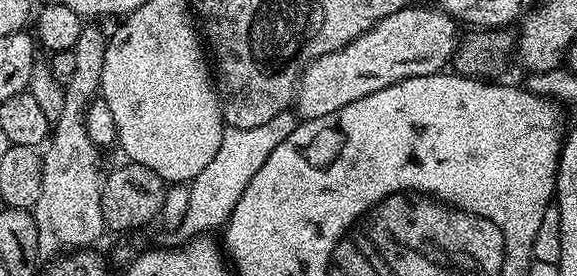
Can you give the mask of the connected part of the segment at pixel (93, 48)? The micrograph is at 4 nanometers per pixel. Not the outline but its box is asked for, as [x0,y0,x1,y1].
[33,24,108,259]

